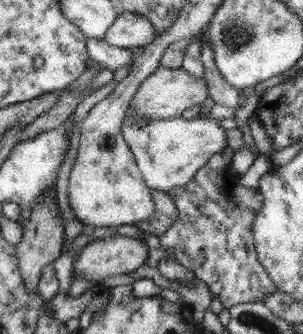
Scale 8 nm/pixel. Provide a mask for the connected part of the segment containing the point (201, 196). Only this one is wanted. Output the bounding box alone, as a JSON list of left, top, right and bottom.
[159,153,277,308]

